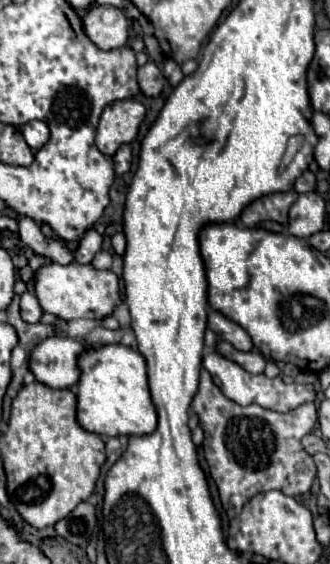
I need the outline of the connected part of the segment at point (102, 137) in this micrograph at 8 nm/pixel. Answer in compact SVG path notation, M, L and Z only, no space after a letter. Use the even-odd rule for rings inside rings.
M120 100L104 108L96 130L96 146L112 156L122 144L130 144L144 120L146 108L136 100Z

